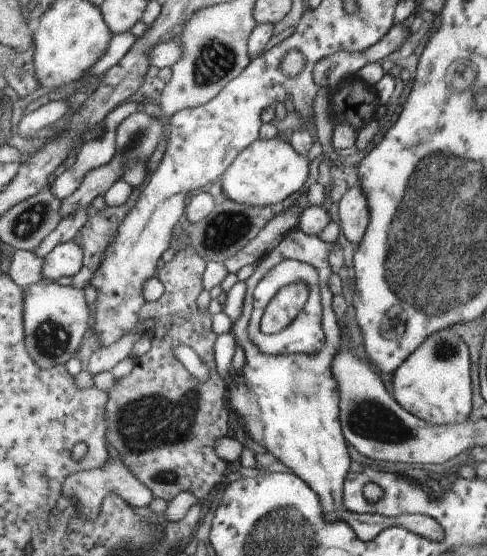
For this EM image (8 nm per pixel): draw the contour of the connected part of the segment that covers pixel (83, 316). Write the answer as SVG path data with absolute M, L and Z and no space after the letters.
M37 282L25 288L26 346L30 356L46 369L66 365L78 352L90 326L90 306L82 289L60 286L55 282Z

